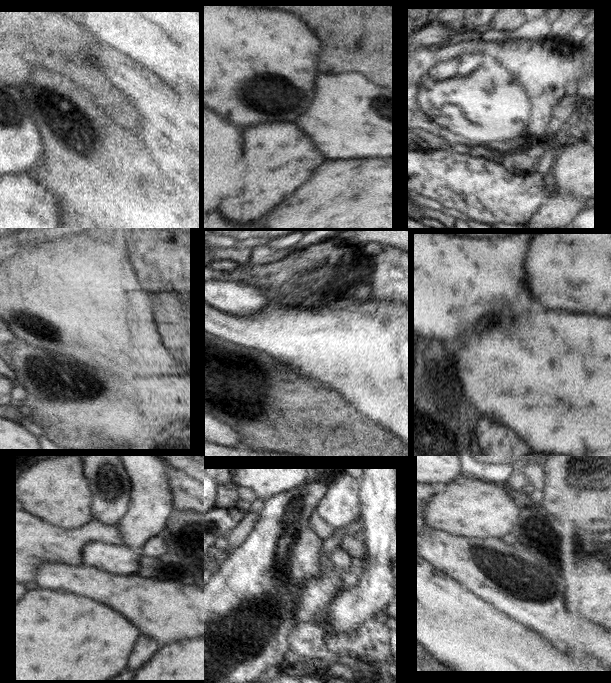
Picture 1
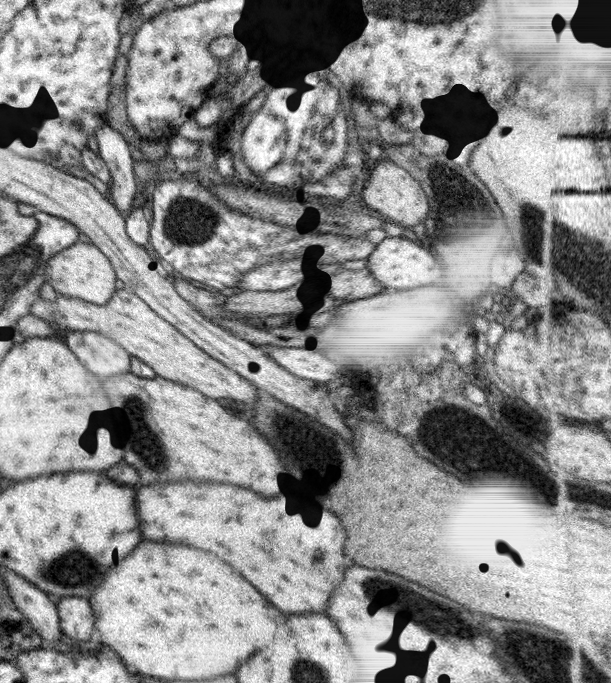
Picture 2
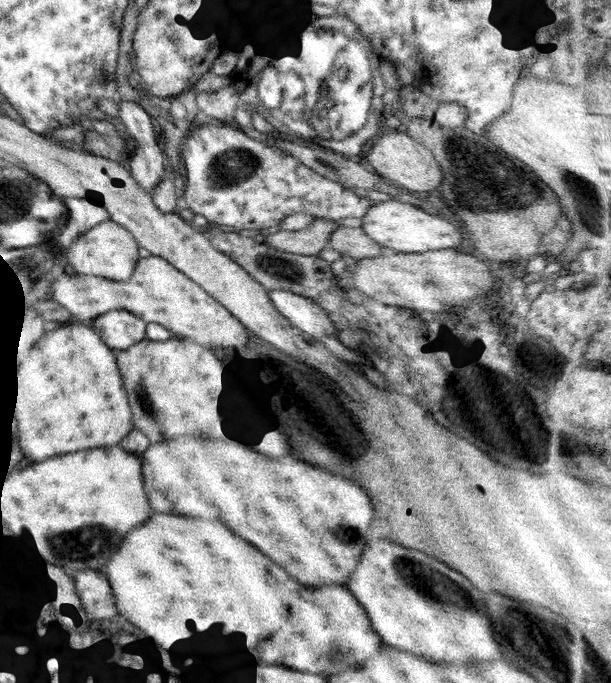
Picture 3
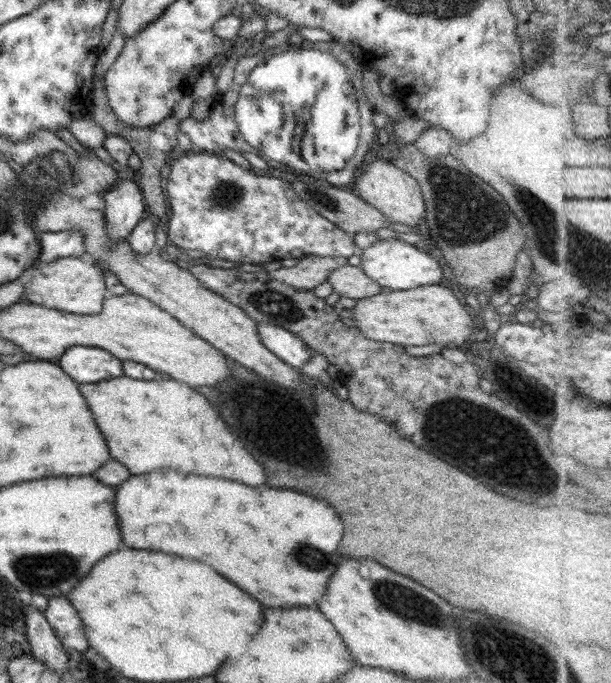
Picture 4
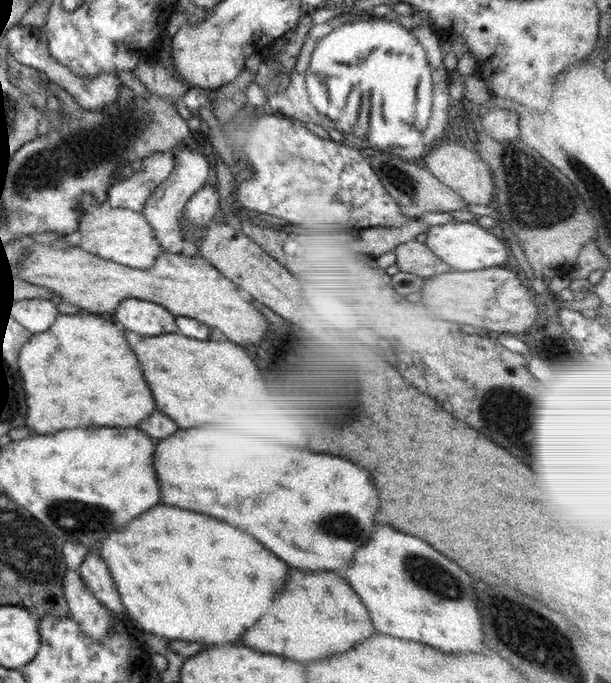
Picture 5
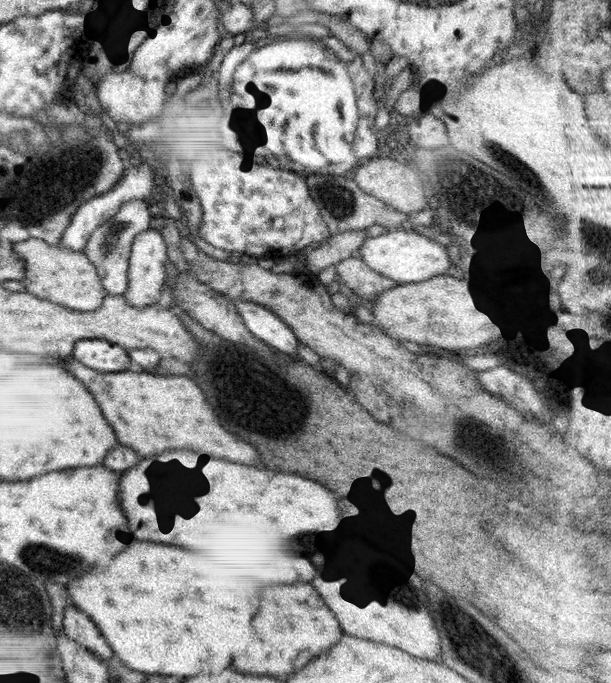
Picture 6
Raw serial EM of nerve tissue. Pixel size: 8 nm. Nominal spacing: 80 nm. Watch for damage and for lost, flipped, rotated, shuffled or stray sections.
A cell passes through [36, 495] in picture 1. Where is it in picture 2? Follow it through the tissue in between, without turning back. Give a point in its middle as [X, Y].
[85, 272]

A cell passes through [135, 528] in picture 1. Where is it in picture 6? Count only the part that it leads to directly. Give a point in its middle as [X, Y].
[146, 273]

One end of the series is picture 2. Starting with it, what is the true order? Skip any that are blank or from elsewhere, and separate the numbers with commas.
2, 3, 4, 5, 6, 1

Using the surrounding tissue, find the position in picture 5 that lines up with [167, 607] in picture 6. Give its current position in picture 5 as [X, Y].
[180, 571]

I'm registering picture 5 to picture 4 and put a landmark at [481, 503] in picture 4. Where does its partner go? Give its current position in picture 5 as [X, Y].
[524, 487]

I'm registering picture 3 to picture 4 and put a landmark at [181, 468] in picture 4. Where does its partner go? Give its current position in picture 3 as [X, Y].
[191, 427]

